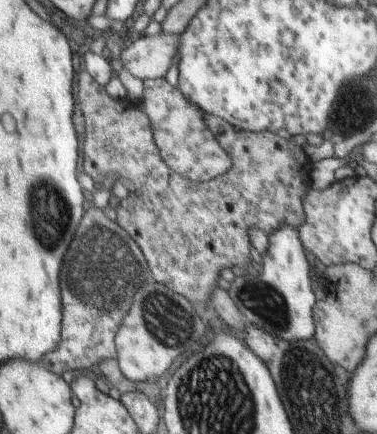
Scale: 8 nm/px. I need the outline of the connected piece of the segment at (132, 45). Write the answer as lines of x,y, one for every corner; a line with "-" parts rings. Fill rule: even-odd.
180,35
133,36
120,53
123,67
138,79
163,78
174,65

